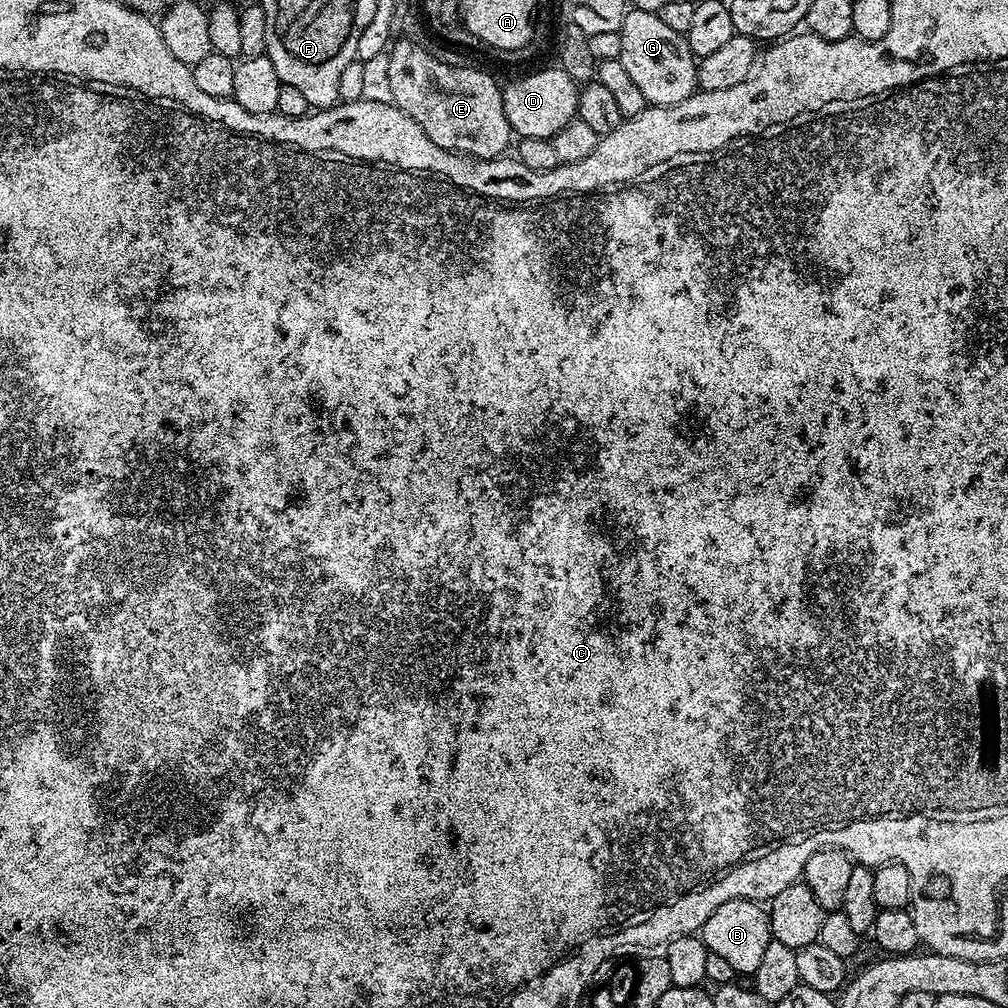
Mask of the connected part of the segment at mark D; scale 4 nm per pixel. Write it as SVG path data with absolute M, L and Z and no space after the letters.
M558 66L544 68L541 72L532 72L529 76L520 76L507 85L503 85L504 109L513 133L517 137L542 138L551 140L562 126L577 119L576 107L580 97L578 85Z

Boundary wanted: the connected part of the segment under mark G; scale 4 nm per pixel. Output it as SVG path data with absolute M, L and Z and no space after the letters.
M632 8L626 14L619 30L622 38L622 54L619 60L649 105L663 106L686 102L686 98L698 91L696 66L698 58L690 50L685 33L670 30L666 22L655 12L643 12Z

